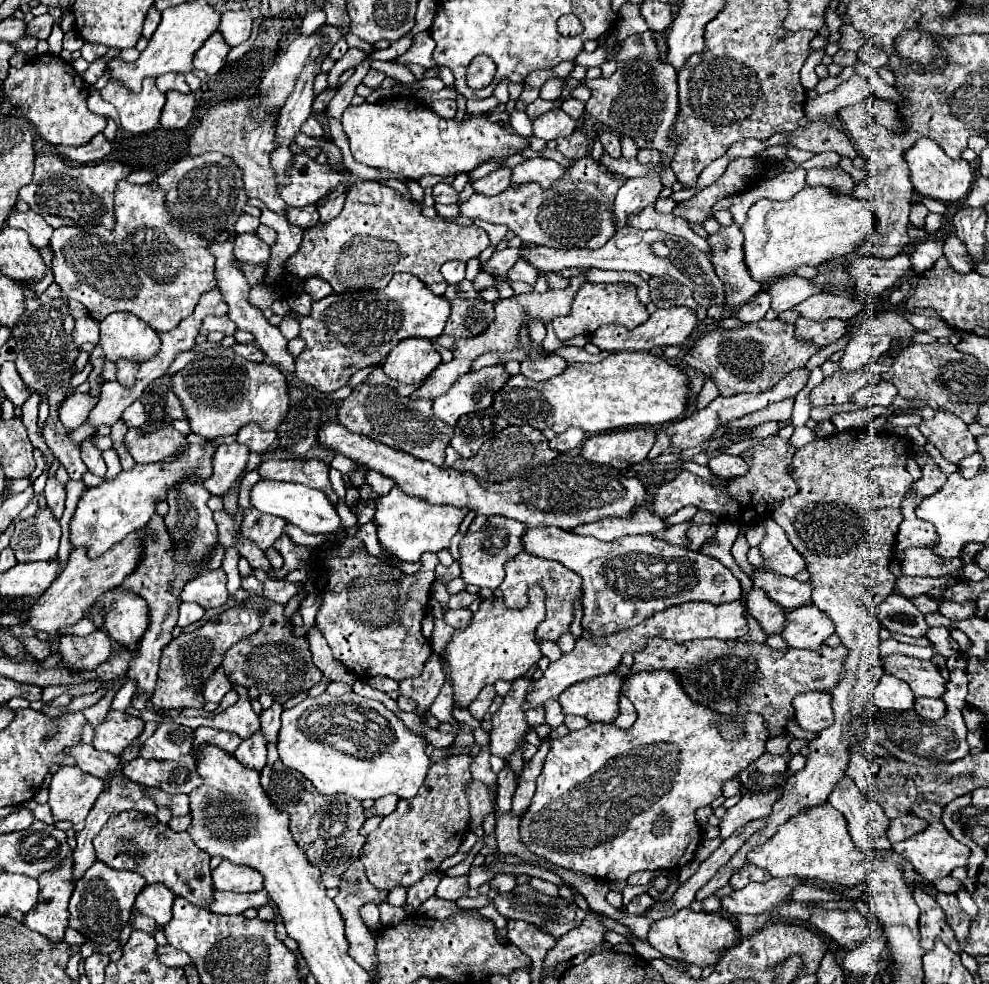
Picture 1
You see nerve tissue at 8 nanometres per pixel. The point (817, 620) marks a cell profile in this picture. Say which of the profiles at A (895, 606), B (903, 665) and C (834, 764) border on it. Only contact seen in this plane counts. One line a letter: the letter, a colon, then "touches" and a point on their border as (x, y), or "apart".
A: apart
B: apart
C: touches (826, 614)

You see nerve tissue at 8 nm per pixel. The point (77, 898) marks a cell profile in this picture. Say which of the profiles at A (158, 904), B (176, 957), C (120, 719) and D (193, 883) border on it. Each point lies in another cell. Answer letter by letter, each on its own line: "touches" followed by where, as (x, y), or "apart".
A: touches (135, 899)
B: apart
C: apart
D: touches (122, 869)

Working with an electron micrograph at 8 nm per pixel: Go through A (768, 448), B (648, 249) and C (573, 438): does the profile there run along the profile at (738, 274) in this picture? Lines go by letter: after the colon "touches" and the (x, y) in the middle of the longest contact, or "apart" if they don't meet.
A: apart
B: touches (718, 278)
C: apart

